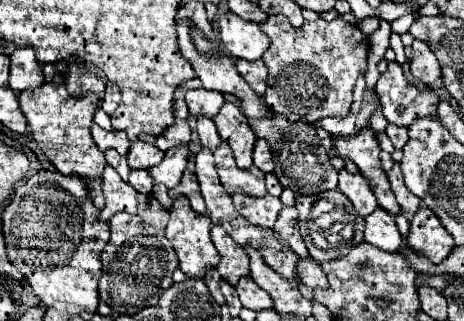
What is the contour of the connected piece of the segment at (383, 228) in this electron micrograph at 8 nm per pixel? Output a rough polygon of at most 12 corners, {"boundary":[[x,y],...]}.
{"boundary":[[375,208],[365,218],[365,242],[385,252],[403,246],[395,218]]}

